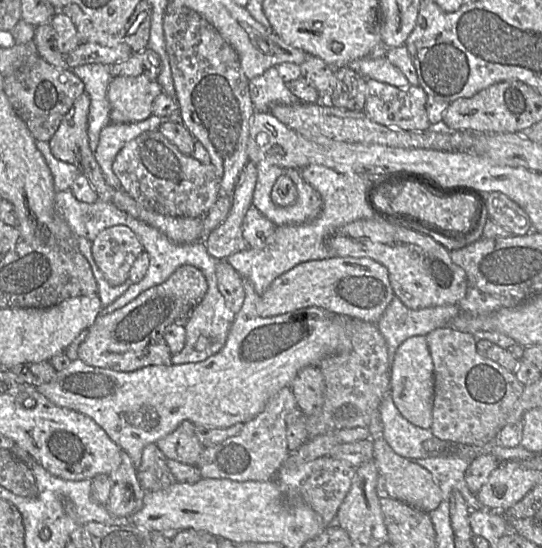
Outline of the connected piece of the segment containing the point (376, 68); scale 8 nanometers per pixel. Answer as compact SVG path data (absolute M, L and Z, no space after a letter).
M385 56L376 59L364 57L351 62L348 66L365 79L376 80L399 88L411 86L404 74Z

